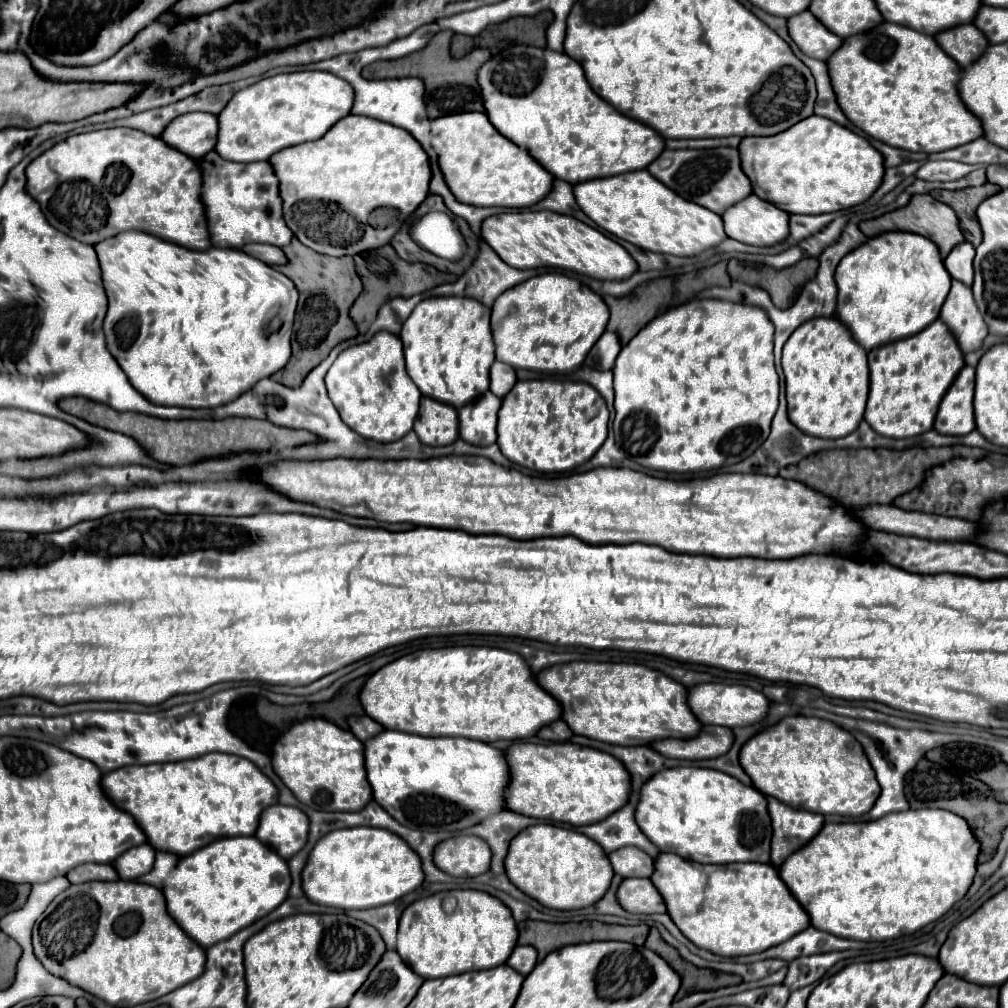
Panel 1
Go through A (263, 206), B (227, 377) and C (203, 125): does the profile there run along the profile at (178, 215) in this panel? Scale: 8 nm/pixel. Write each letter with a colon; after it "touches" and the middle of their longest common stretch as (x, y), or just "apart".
A: touches (203, 203)
B: touches (157, 237)
C: touches (178, 149)

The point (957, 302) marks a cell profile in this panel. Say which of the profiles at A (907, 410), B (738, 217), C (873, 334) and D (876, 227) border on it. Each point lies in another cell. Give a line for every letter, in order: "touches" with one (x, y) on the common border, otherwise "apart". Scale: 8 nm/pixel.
A: touches (953, 336)
B: apart
C: touches (945, 298)
D: apart

